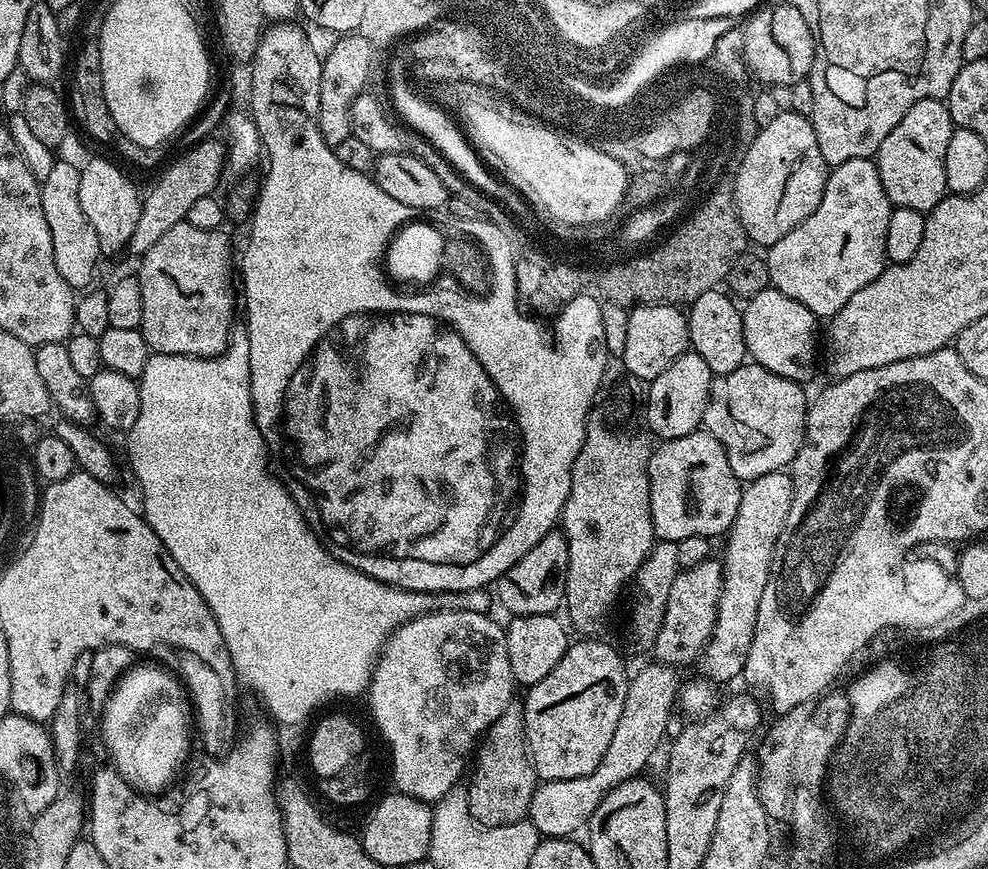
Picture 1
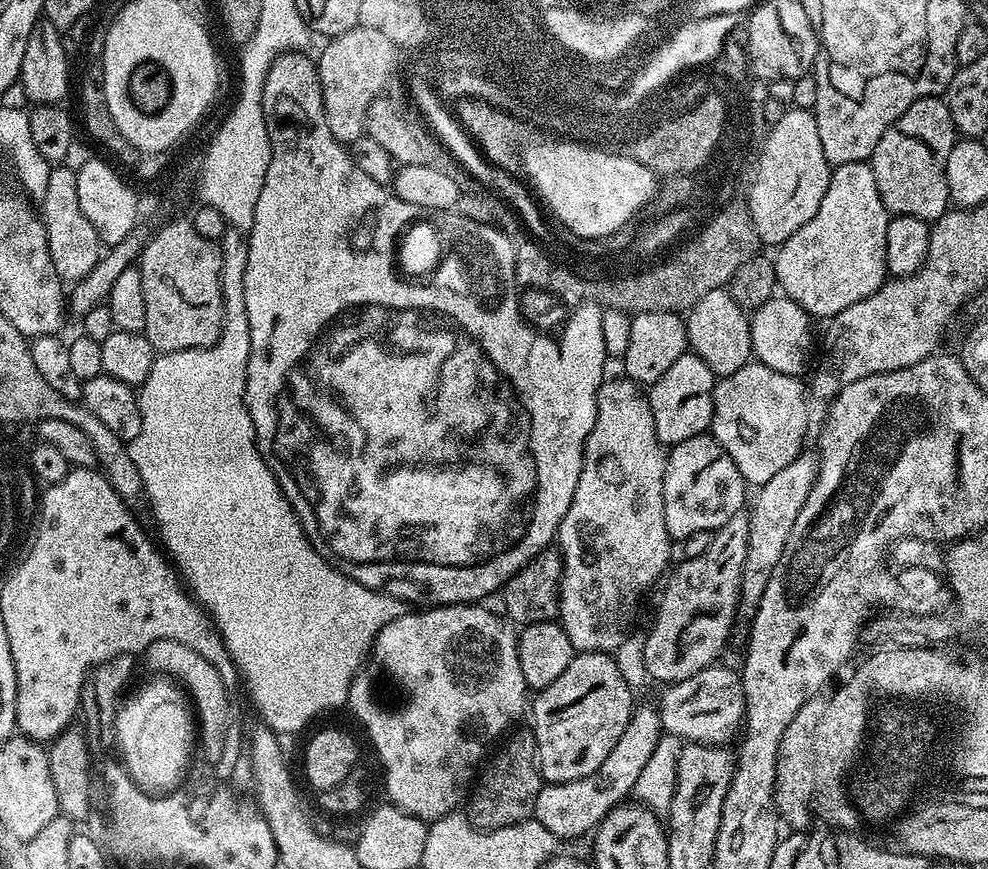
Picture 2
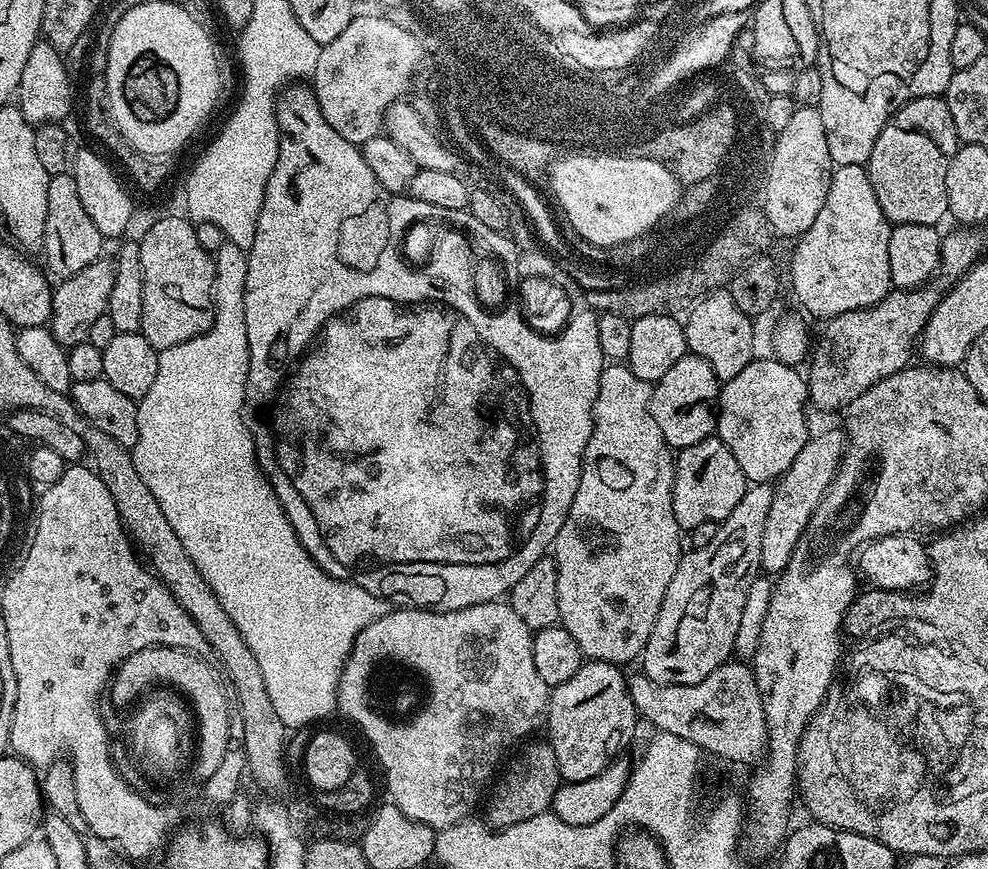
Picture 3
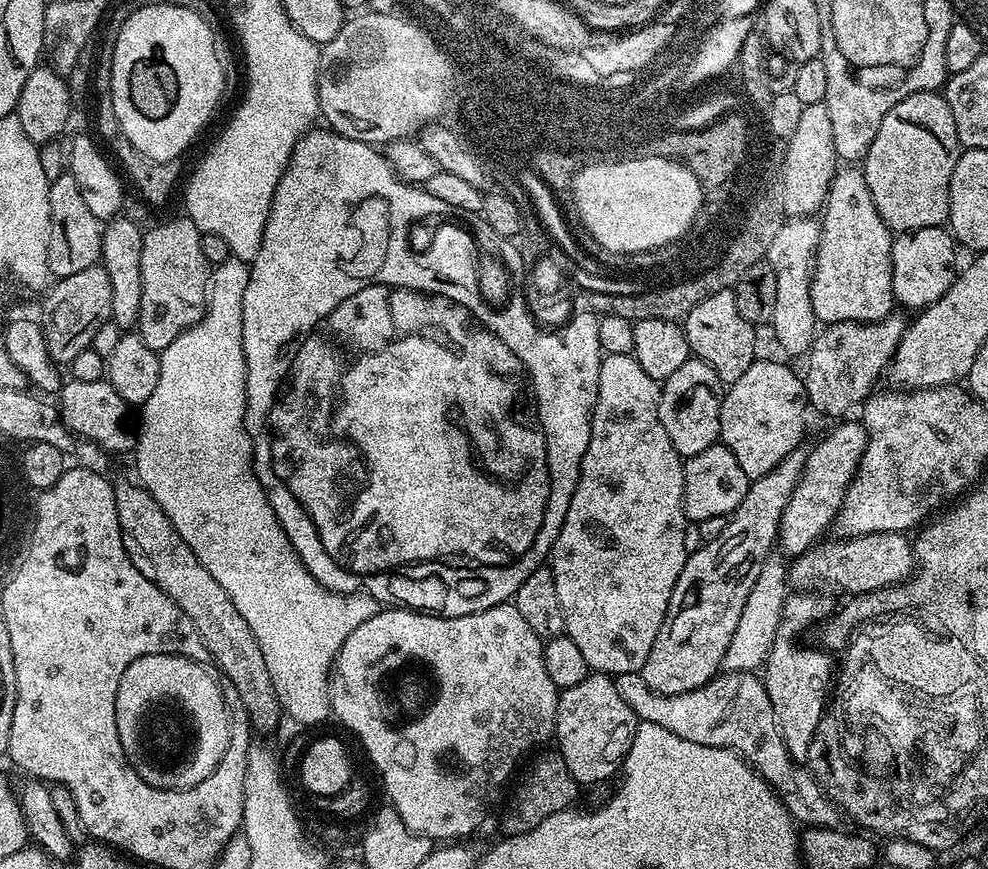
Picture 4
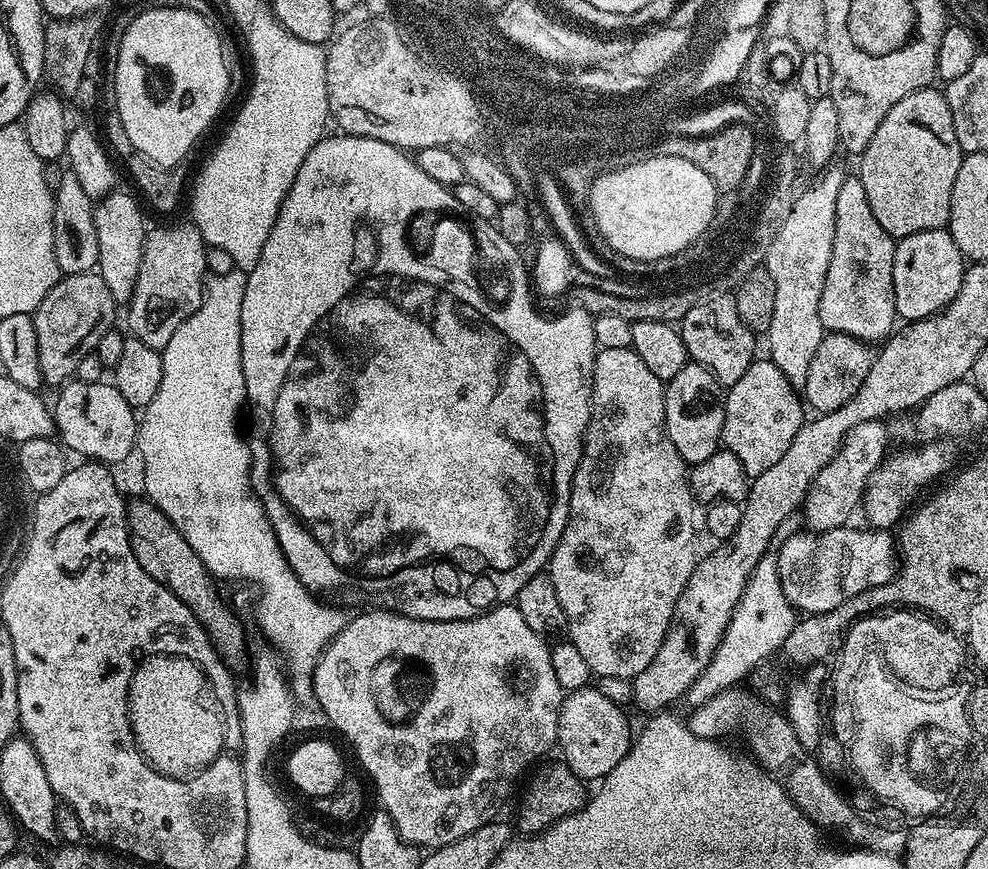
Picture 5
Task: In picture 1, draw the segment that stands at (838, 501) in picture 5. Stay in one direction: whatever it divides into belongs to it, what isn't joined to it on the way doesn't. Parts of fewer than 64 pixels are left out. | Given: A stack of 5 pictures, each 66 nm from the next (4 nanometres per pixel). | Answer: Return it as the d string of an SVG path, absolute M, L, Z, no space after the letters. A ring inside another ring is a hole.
M787 471L762 474L762 478L754 478L743 485L738 514L726 533L728 545L722 555L724 581L716 607L716 625L698 661L698 668L704 671L701 673L713 682L732 680L735 676L737 679L743 673L754 642L758 602L762 602L762 590L766 590L776 540L782 534L782 526L786 526L791 501L792 477Z

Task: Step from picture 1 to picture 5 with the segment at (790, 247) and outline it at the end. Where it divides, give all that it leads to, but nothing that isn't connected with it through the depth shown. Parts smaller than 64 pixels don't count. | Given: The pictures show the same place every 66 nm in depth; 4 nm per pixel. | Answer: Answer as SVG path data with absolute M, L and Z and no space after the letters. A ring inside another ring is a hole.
M846 178L842 184L842 191L838 194L838 203L834 206L834 246L830 254L830 266L826 270L826 282L822 286L822 302L818 302L818 318L822 318L825 333L837 332L850 334L854 338L865 342L883 342L892 335L898 324L896 314L896 299L894 298L894 250L896 240L882 226L878 226L878 218L874 218L874 210L870 210L870 202L866 202L866 190L862 190L862 182L858 178Z

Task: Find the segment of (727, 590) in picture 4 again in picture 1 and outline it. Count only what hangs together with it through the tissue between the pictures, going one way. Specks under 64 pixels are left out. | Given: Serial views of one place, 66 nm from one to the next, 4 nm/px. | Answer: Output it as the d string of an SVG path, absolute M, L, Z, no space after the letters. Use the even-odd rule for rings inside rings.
M716 558L703 560L698 562L698 566L690 566L678 572L654 643L655 659L659 663L681 666L680 664L695 665L699 661L716 625L716 607L722 594L723 581L724 570L721 561Z

